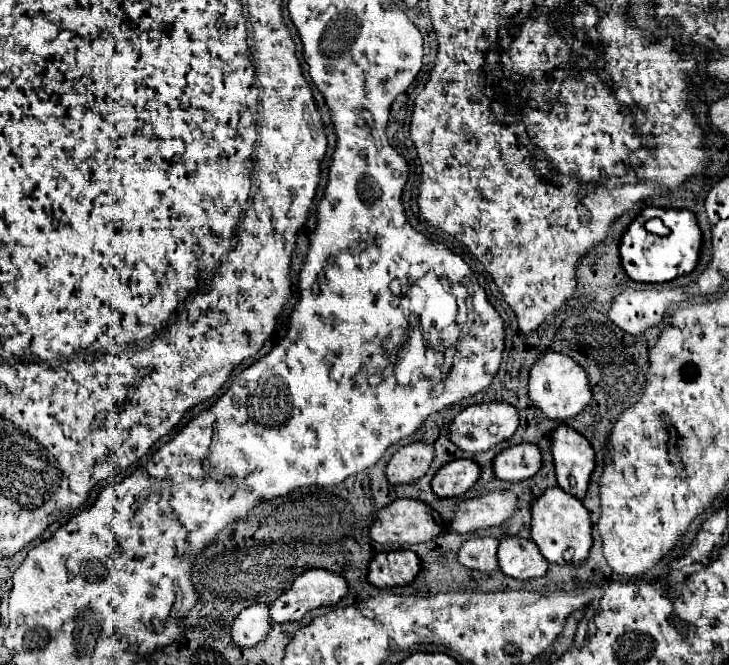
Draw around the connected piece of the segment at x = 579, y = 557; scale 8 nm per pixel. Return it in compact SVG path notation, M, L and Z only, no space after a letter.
M549 487L533 501L531 515L533 515L531 539L537 543L541 555L549 563L565 563L563 551L567 547L575 547L575 557L573 557L575 565L579 565L587 559L587 553L593 545L591 519L589 519L589 511L583 507L583 503L577 497L571 497L571 493L567 493L559 487Z

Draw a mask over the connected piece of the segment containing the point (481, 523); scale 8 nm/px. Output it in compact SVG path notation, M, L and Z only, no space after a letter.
M493 491L481 497L465 499L455 507L451 531L473 533L479 529L501 525L515 513L515 505L515 493L511 491Z

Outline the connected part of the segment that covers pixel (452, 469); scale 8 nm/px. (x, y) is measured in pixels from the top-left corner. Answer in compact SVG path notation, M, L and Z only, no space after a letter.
M455 459L435 473L431 489L437 497L459 497L467 493L477 479L479 465L475 465L473 459Z

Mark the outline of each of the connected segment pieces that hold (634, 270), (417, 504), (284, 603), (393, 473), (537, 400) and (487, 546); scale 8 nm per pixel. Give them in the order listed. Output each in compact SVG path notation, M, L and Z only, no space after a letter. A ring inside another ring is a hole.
M645 207L627 227L627 231L621 237L619 243L619 255L621 255L621 267L627 273L629 279L641 281L641 283L665 283L679 275L687 275L695 269L701 249L701 229L697 227L697 219L691 211L679 211L679 209L657 209L657 207ZM653 217L659 217L671 233L667 237L657 237L653 233L645 231L645 223Z
M395 499L377 513L369 537L381 545L413 545L435 539L445 529L439 523L439 513L423 501Z
M309 569L301 573L285 593L281 593L277 599L269 603L269 619L273 623L299 621L307 611L313 611L325 605L335 605L345 595L347 595L347 581L343 581L339 573L329 573L327 569Z
M421 441L401 447L387 463L387 471L385 471L387 479L393 485L417 481L431 467L433 453L435 453L433 447L429 443L421 443Z
M545 351L529 369L529 399L531 403L541 409L549 419L567 421L581 413L591 403L591 387L587 381L587 373L579 363L575 363L571 357L557 353L557 351Z
M473 537L467 539L459 549L459 563L469 569L495 571L497 569L497 539L493 537Z

